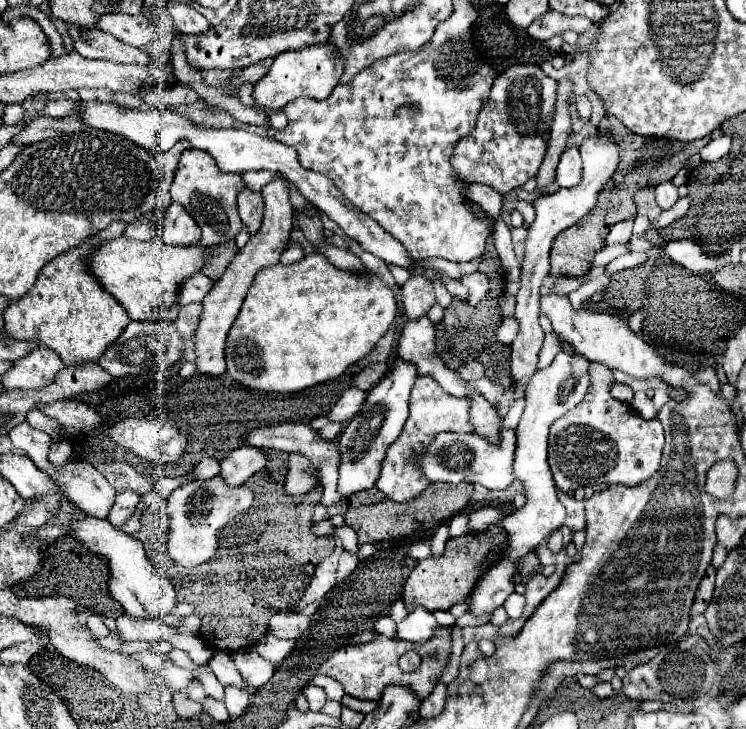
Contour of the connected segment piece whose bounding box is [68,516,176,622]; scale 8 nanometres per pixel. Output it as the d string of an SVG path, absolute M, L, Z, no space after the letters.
M86 516L82 520L82 524L74 524L68 534L72 534L74 538L82 540L92 552L102 554L108 558L110 562L110 594L114 600L118 600L126 614L136 618L136 620L156 620L162 622L172 608L176 606L176 590L170 584L170 580L166 576L162 576L148 560L142 548L142 542L120 532L118 528L114 528L108 520L100 520L96 516Z

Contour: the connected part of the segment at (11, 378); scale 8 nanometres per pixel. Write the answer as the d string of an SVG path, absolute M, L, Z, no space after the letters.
M48 348L30 350L24 358L16 360L10 370L2 376L2 386L6 390L38 390L44 388L52 378L56 378L62 362Z

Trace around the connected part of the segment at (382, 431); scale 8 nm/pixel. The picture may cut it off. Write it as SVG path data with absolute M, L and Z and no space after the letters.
M400 358L394 360L392 372L368 392L360 414L356 414L346 426L346 430L342 430L338 444L340 450L338 492L342 498L372 488L380 478L380 468L386 458L386 450L400 436L404 422L408 418L408 398L414 380L416 380L416 366L406 364Z

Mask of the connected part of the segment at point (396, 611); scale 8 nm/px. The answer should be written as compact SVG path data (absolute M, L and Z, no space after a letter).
M400 598L400 600L396 600L396 602L392 604L392 608L390 608L388 616L392 616L392 620L394 620L394 622L401 622L404 616L408 616L408 608L406 608L406 604L404 604L404 600L402 600L402 598Z

